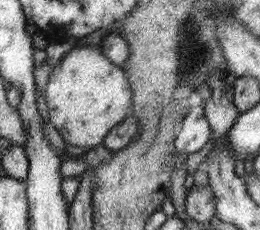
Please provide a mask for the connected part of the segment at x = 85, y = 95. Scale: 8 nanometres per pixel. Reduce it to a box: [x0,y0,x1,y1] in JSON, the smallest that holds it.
[43,46,132,151]

